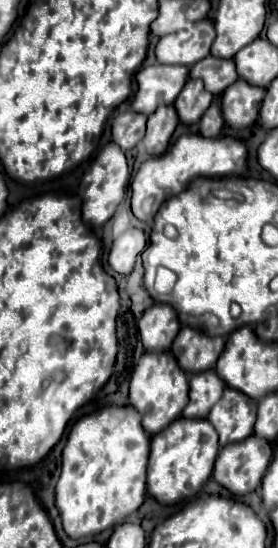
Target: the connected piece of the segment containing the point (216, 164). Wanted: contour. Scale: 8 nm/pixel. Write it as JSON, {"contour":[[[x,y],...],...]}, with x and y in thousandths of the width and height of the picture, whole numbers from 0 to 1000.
{"contour":[[[651,246],[601,279],[572,286],[529,290],[471,330],[471,378],[478,392],[522,407],[543,407],[572,374],[615,359],[673,345],[673,338],[709,323],[817,323],[860,319],[881,312],[888,272],[881,261],[838,250],[781,250],[773,257],[745,257],[709,246]]]}

